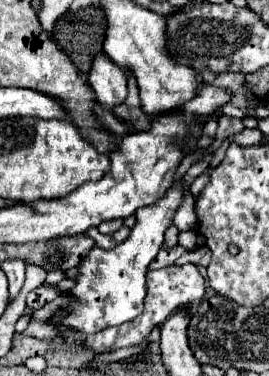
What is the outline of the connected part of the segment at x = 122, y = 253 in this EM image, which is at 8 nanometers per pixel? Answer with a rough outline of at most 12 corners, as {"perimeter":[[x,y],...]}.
{"perimeter":[[176,180],[138,208],[130,236],[80,264],[70,324],[134,320],[144,276],[184,202]]}

